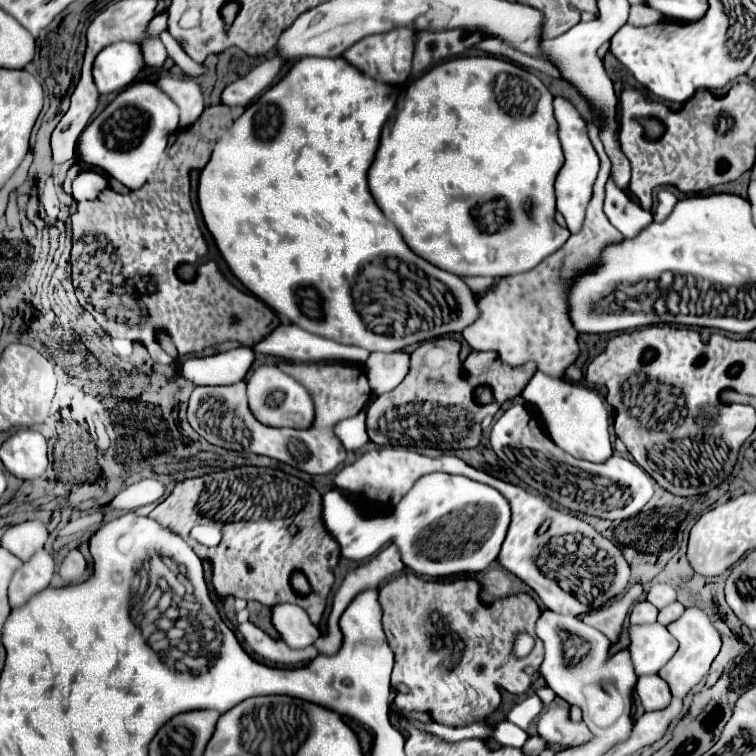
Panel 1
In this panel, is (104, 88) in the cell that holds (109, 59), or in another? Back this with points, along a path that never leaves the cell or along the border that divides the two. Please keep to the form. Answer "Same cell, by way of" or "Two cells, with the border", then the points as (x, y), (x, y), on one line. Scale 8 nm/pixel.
Same cell, by way of (109, 75)

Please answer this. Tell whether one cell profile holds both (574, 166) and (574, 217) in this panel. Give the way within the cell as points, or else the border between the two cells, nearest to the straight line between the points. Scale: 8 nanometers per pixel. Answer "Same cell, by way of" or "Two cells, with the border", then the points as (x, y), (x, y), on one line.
Same cell, by way of (574, 201)

